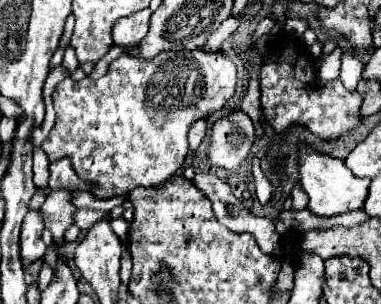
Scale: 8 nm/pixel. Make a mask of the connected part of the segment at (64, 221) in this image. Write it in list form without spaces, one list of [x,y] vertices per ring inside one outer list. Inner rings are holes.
[[[57,189],[47,195],[47,201],[43,203],[41,211],[45,215],[45,227],[53,233],[53,245],[61,249],[65,245],[65,231],[73,225],[73,217],[77,207],[73,205],[73,197],[77,191],[73,189]],[[47,205],[51,205],[51,213],[45,211]]]

